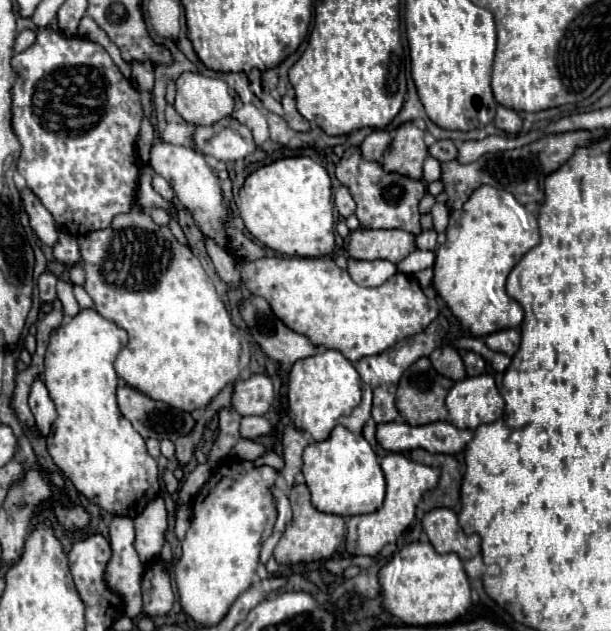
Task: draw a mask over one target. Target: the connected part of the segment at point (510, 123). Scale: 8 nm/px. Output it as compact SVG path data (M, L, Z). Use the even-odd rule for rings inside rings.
M499 105L497 115L495 115L495 125L499 129L503 129L505 133L509 133L509 135L517 135L521 131L521 127L523 127L523 119L521 119L521 115L517 111Z

